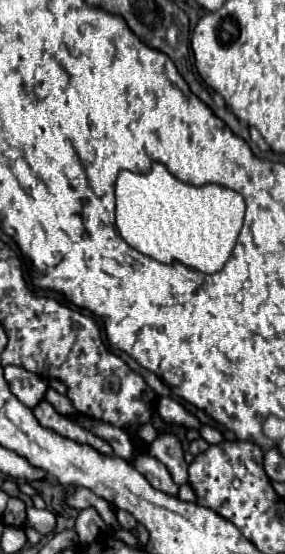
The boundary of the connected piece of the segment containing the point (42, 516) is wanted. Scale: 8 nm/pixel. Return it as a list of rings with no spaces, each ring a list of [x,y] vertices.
[[[28,507],[26,509],[26,525],[34,527],[40,535],[46,535],[54,529],[56,519],[54,513],[48,509],[36,509],[36,507]]]

